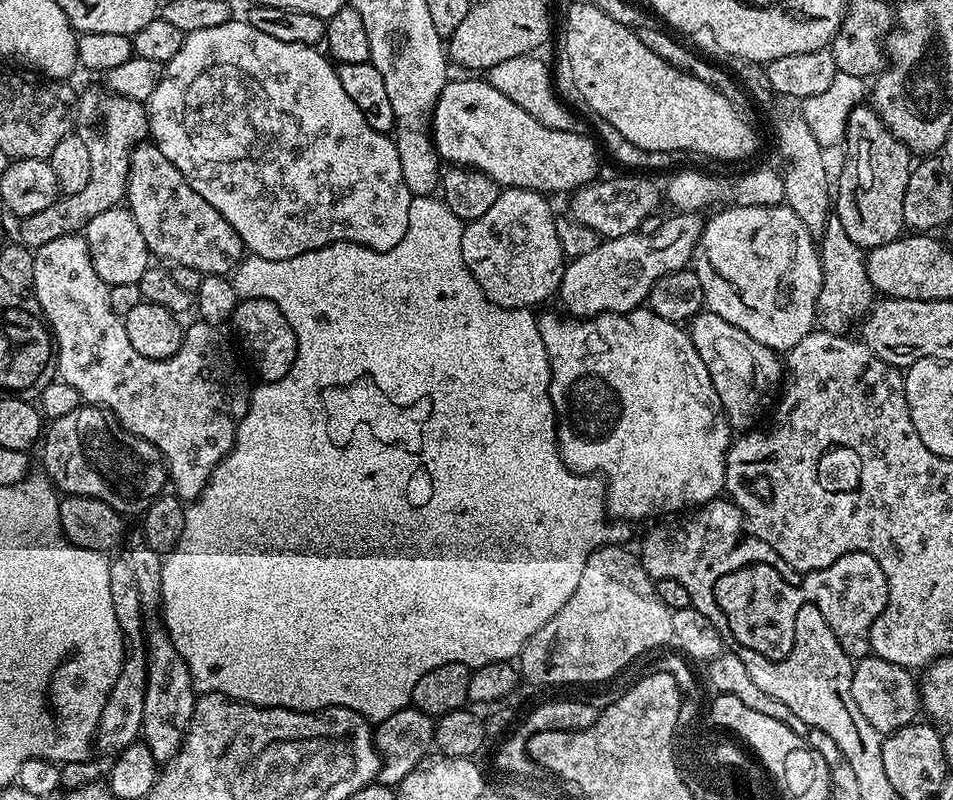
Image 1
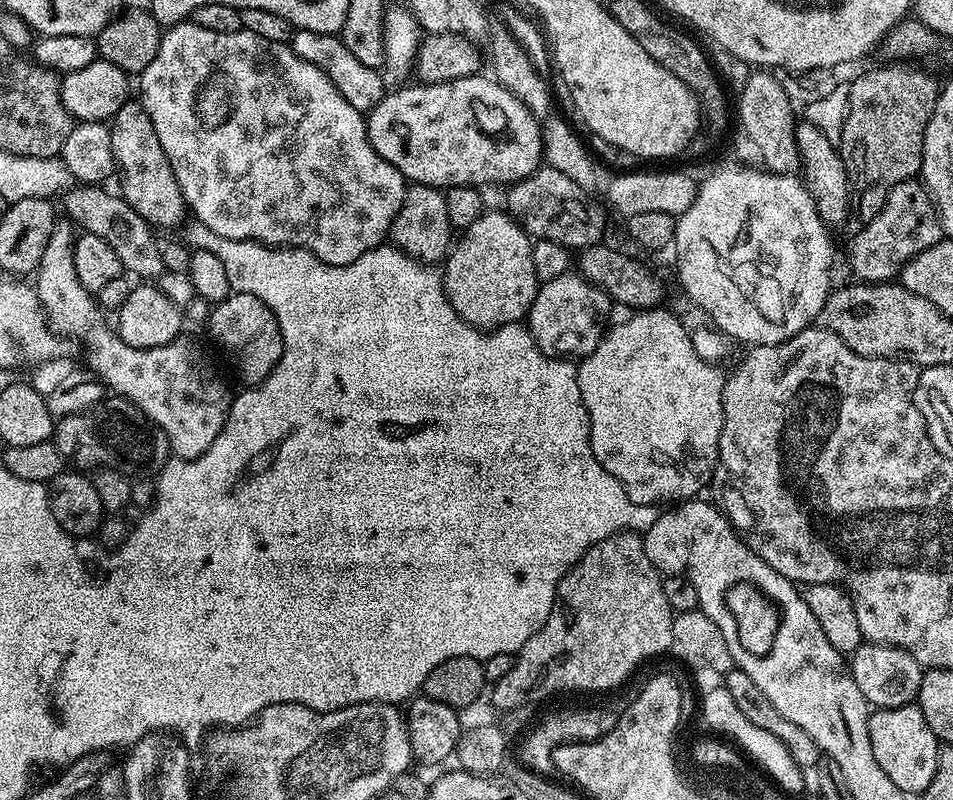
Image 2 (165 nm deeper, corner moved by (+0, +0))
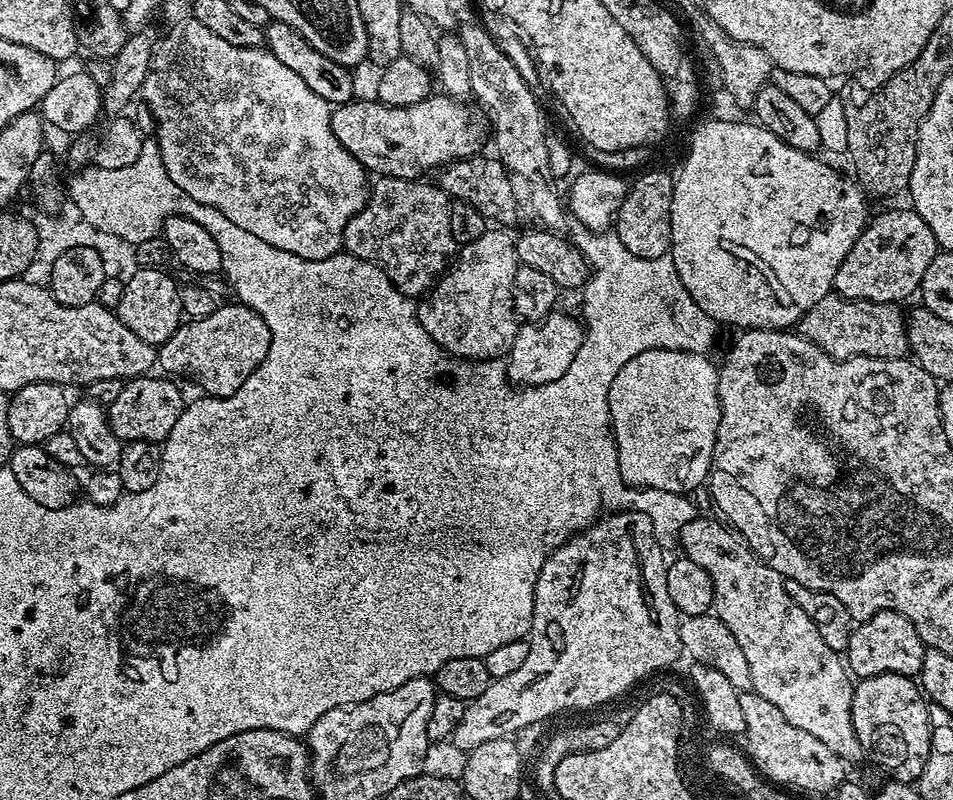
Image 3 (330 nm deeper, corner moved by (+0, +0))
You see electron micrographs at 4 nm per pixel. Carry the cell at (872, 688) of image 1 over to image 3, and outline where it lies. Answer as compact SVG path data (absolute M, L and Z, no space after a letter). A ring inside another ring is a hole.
M880 611L853 627L844 660L849 673L857 679L874 677L882 673L915 677L919 675L926 652L927 648L908 618L896 611Z

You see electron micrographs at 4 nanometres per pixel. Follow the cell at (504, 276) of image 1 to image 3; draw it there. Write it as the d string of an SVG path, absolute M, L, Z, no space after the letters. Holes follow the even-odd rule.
M489 227L482 234L482 238L474 238L474 242L463 245L455 253L450 267L431 289L432 301L424 305L421 303L417 307L416 321L420 323L422 330L426 330L426 334L430 334L433 342L450 356L459 356L461 360L494 360L507 357L514 346L518 327L512 306L512 287L514 274L520 265L516 253L516 236L503 227Z

